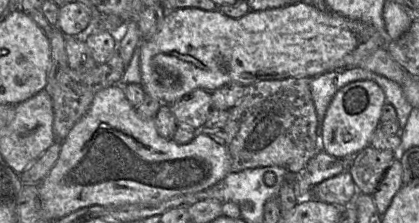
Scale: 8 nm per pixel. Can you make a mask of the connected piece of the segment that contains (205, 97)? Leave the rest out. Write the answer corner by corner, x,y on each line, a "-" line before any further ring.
195,89
170,104
170,109
177,126
200,130
212,110
211,94
203,89

